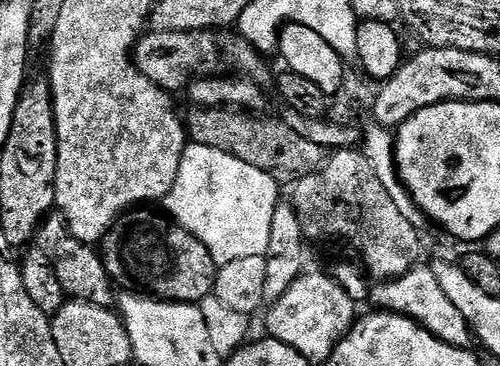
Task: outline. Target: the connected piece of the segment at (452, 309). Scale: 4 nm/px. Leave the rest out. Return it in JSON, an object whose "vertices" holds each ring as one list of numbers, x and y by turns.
{"vertices":[[418,266,397,280,374,283,369,290,368,303,373,304,374,309,397,312,400,316,411,318,416,324,423,325,428,332,435,334,435,338,439,338,451,346,470,347,469,323,463,318,463,314,459,314,459,310,452,304,451,298,447,298,447,294,443,294,443,286,439,286,435,274,428,267]]}

